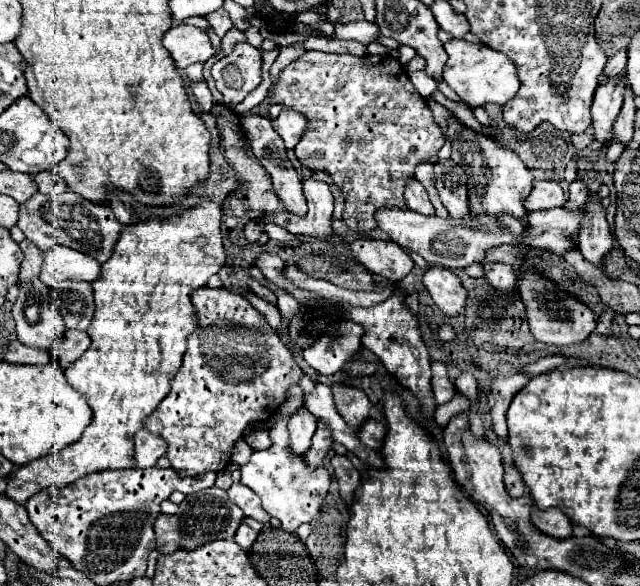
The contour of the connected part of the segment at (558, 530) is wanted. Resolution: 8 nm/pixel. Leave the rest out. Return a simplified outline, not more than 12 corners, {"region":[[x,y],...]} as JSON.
{"region":[[559,508],[531,510],[535,528],[553,538],[571,536],[571,520]]}

